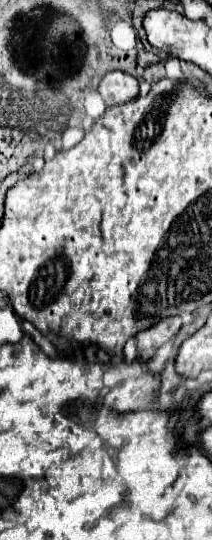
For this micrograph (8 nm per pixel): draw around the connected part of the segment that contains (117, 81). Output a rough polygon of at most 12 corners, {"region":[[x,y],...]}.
{"region":[[114,70],[100,80],[106,106],[138,98],[138,80]]}

